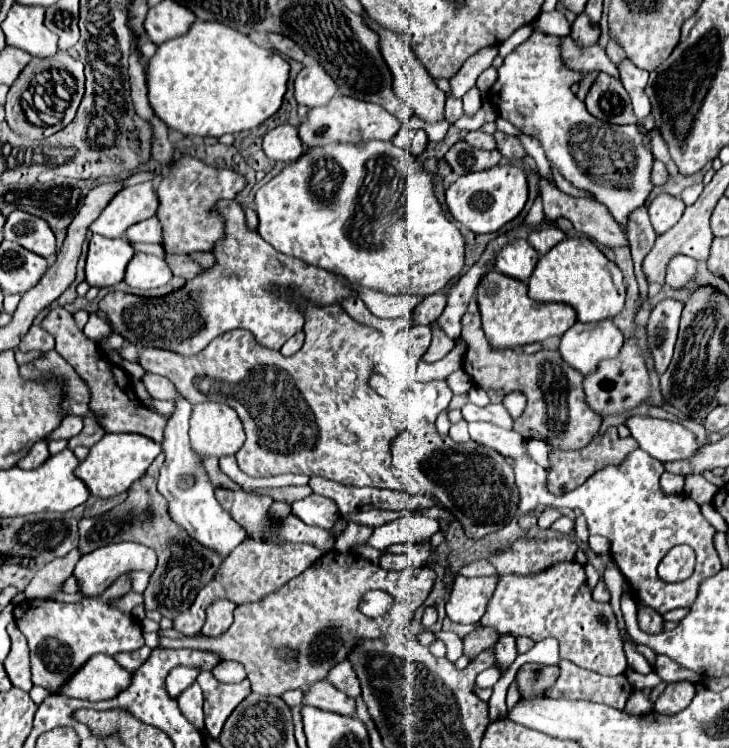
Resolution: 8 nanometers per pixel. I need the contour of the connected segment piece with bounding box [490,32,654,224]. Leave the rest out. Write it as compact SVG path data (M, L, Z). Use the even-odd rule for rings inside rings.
M534 32L504 58L492 86L490 102L522 134L540 140L546 160L554 170L576 188L592 192L620 224L626 224L628 214L642 206L652 190L650 170L654 158L644 148L636 126L606 124L586 110L584 102L570 90L582 76L562 64L558 36Z

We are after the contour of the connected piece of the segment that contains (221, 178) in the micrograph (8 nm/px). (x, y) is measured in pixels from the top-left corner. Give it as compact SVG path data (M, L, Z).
M180 156L158 184L158 212L156 218L164 228L164 252L188 254L192 250L210 250L216 240L222 238L220 216L212 212L220 198L234 198L246 186L246 180L232 170L218 170L204 162Z

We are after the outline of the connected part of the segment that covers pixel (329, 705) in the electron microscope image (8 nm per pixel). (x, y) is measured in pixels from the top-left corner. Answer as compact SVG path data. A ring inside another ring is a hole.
M326 680L314 682L308 688L304 688L304 704L320 708L320 710L336 712L336 714L346 714L346 716L354 714L354 700L338 692Z

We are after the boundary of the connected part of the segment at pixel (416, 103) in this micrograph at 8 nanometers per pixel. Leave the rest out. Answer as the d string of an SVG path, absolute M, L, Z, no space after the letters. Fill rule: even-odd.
M370 20L370 26L380 34L380 52L394 76L394 92L398 96L408 96L408 102L410 102L410 108L414 110L414 114L424 120L424 122L430 122L430 124L436 124L436 122L444 122L444 102L446 102L446 94L434 84L432 76L426 72L426 68L422 68L420 60L412 54L410 46L406 44L406 38L404 36L398 36L382 26L378 26L374 20Z

